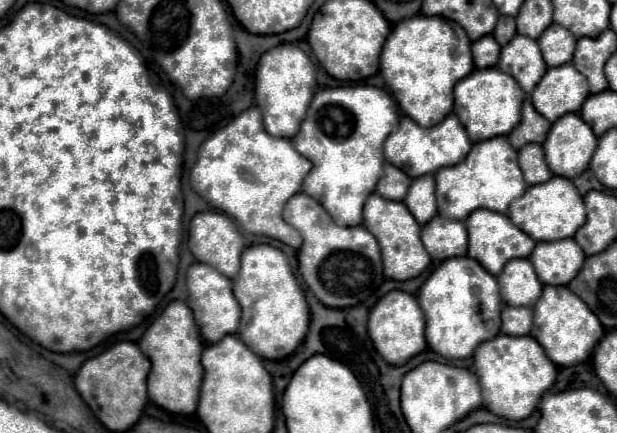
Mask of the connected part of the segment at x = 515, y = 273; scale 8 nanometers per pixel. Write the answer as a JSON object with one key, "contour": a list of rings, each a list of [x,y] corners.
{"contour":[[[517,258],[507,262],[503,274],[497,276],[501,296],[511,306],[527,306],[533,308],[543,284],[537,280],[537,274],[527,258]]]}

